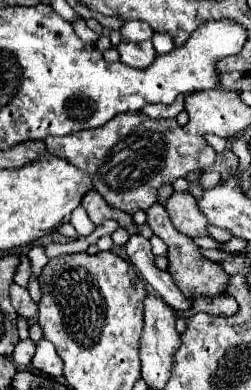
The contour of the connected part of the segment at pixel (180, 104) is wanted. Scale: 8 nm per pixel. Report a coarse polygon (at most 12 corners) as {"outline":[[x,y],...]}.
{"outline":[[182,94],[170,104],[144,106],[152,118],[176,118],[190,94]]}

